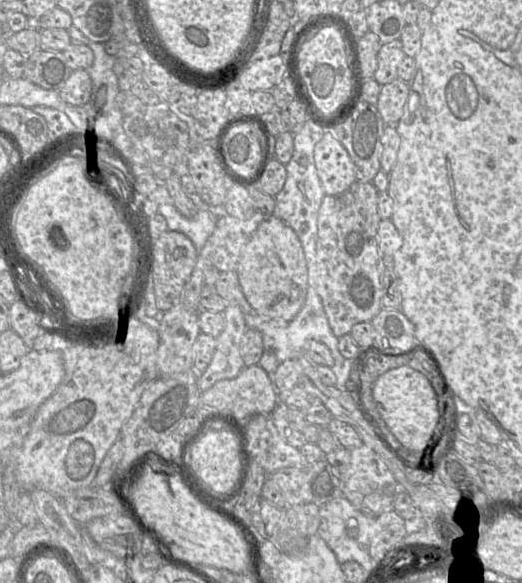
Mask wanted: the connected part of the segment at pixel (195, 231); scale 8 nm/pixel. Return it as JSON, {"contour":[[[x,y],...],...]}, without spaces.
{"contour":[[[166,185],[158,187],[158,213],[167,221],[168,230],[185,234],[200,251],[215,230],[219,218],[227,216],[223,205],[210,206],[207,211],[198,211],[196,217],[188,219],[177,209]]]}

